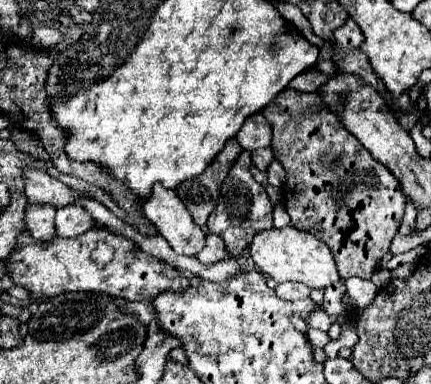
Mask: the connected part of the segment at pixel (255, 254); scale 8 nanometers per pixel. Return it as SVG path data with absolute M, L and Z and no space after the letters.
M292 226L286 228L272 228L258 232L250 244L250 256L258 270L266 276L272 276L278 284L280 282L302 282L310 290L318 288L324 290L340 280L340 274L336 270L334 258L326 244L322 244L314 234L296 230Z

